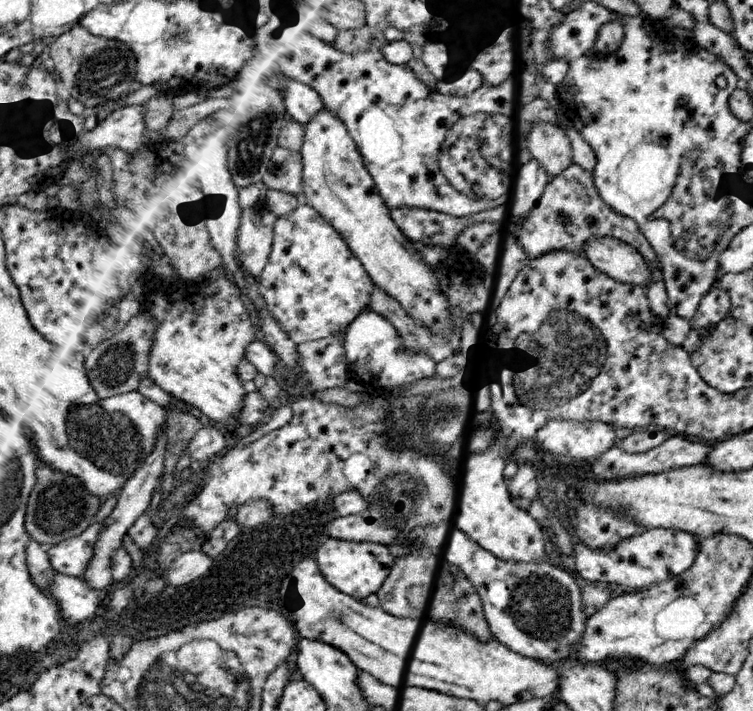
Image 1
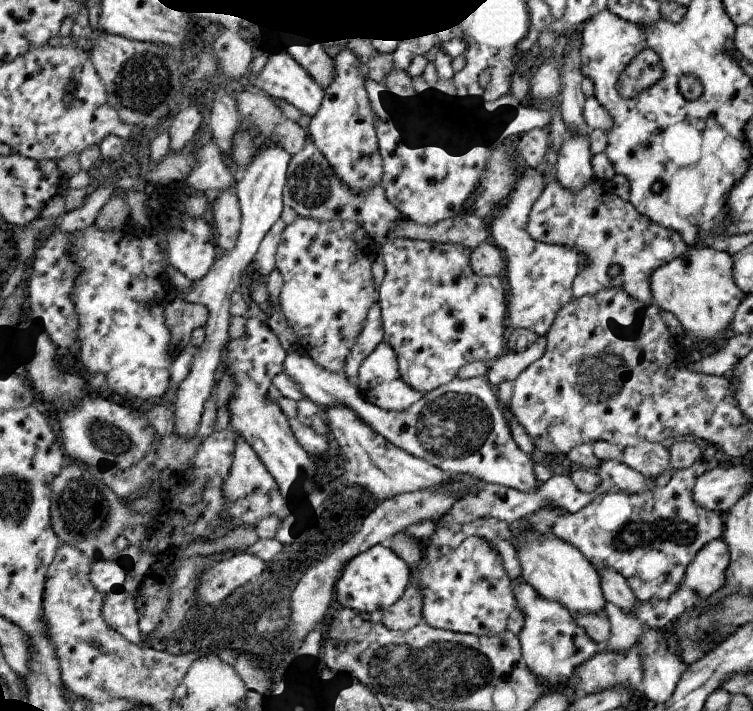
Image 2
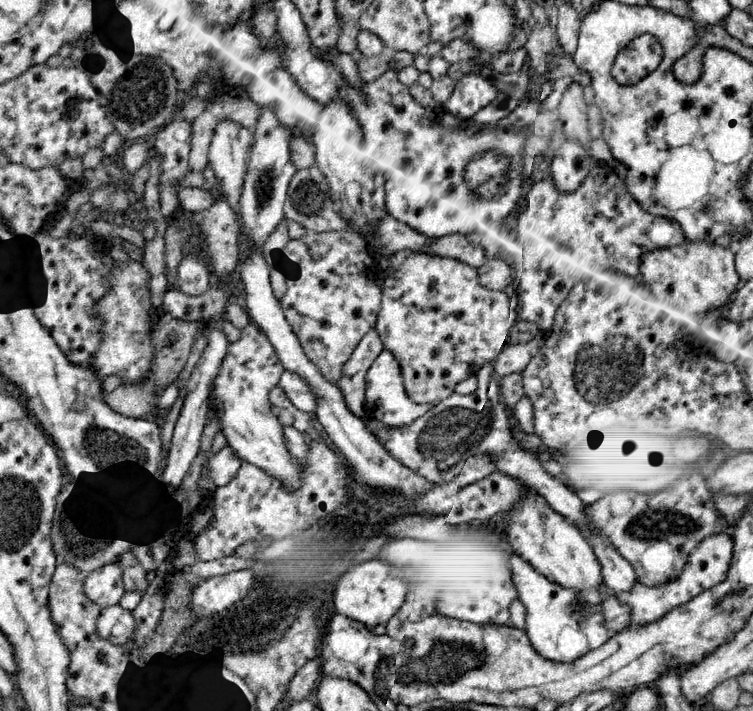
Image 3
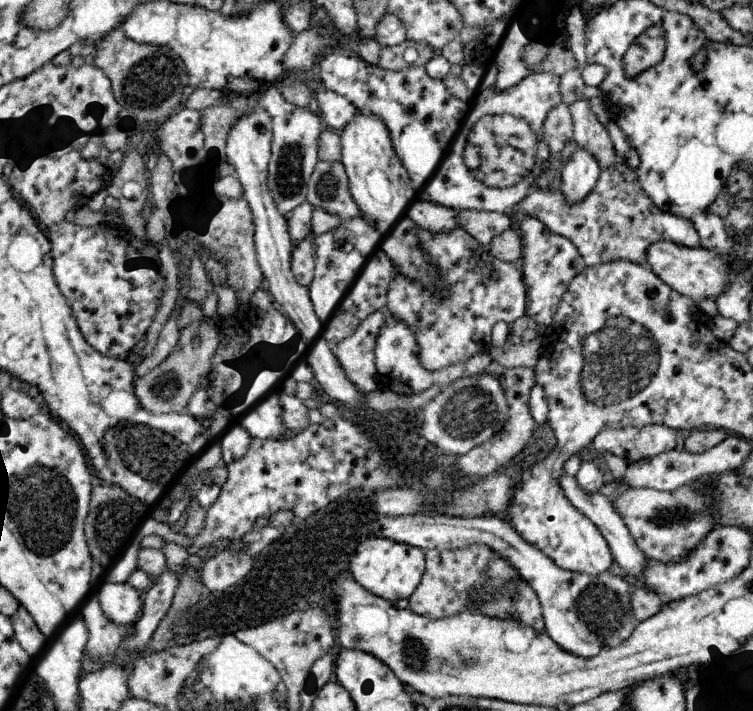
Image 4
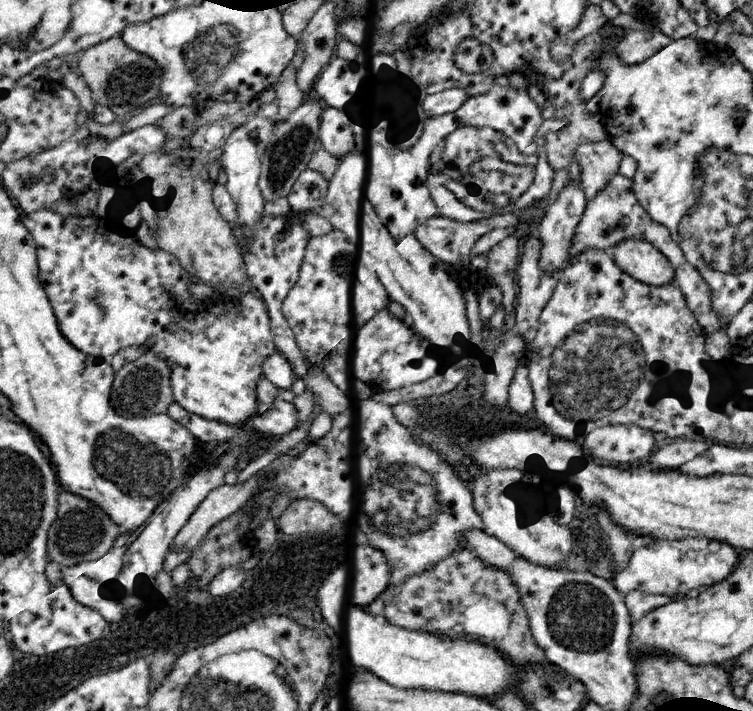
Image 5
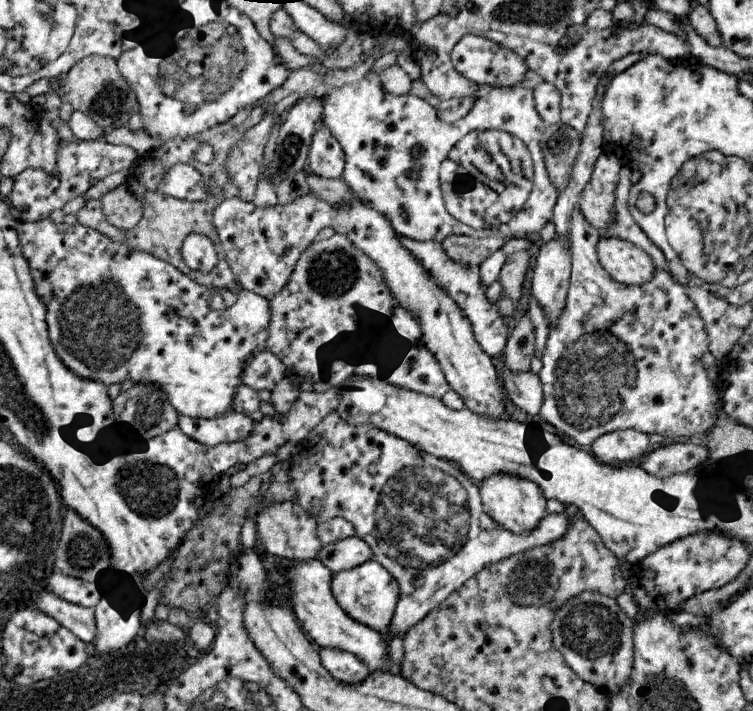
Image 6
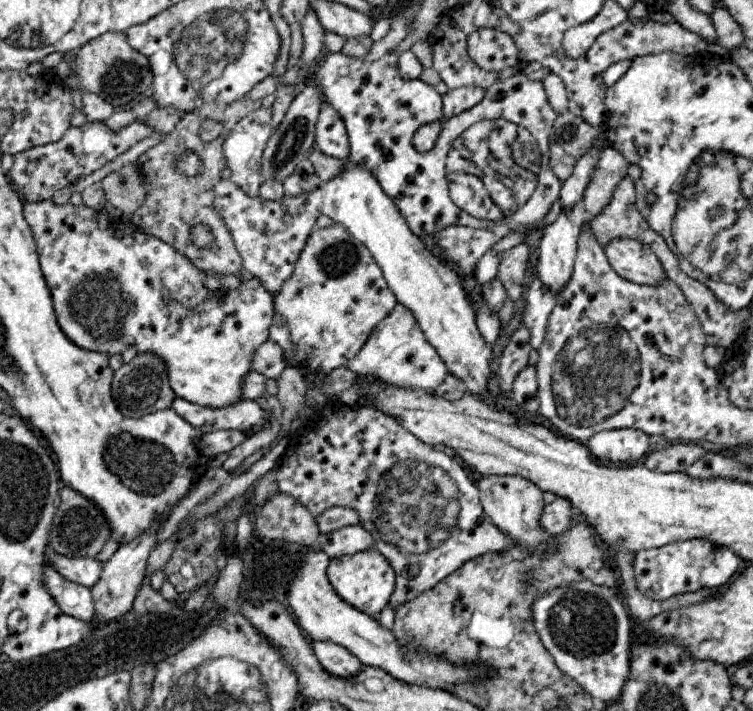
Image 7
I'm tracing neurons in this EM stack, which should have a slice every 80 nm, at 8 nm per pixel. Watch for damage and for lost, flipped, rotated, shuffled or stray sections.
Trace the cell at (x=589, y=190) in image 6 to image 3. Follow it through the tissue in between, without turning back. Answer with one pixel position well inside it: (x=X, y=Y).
(x=571, y=112)

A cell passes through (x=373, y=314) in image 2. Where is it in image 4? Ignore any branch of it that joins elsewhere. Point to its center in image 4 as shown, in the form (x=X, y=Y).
(x=356, y=356)

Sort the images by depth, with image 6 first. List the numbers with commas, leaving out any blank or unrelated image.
6, 7, 5, 1, 4, 3, 2

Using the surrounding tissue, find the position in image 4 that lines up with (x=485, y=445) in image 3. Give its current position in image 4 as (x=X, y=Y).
(x=497, y=441)

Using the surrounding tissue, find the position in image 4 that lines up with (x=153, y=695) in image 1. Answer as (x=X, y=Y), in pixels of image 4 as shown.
(x=194, y=701)

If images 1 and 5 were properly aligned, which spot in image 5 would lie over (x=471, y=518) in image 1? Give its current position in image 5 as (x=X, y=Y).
(x=510, y=528)

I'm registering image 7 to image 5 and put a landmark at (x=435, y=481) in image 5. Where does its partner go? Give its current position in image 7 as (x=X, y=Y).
(x=444, y=488)

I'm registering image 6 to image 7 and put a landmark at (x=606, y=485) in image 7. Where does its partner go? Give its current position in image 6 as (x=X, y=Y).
(x=609, y=490)

